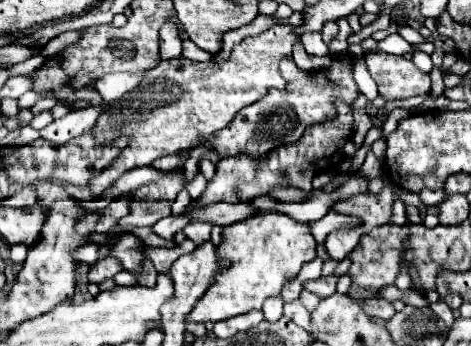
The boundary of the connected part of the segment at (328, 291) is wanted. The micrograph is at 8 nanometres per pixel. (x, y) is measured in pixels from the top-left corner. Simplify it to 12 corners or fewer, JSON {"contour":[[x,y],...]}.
{"contour":[[337,276],[311,280],[305,288],[319,298],[335,294]]}

